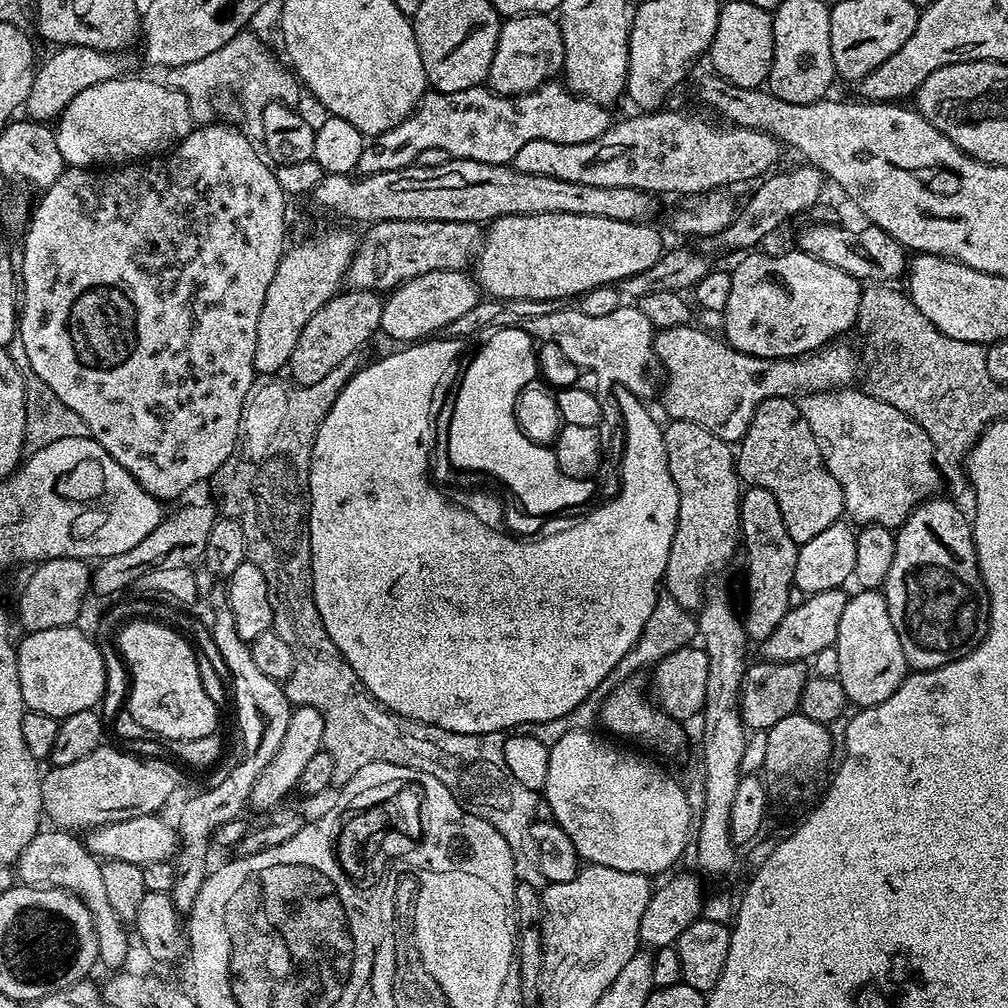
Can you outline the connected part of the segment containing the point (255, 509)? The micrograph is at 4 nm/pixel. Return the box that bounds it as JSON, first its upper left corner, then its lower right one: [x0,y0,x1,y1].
[216,364,506,814]

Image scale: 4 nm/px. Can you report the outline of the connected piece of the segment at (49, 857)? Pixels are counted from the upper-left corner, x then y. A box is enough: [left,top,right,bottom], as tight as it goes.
[14,830,128,970]

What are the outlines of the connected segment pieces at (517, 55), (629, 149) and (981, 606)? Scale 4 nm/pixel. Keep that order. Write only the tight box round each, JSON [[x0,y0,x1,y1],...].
[[487,14,564,96],[511,110,781,198],[883,498,988,670]]

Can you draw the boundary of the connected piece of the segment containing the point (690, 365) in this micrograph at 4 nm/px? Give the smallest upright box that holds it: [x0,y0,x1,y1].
[656,323,856,442]

